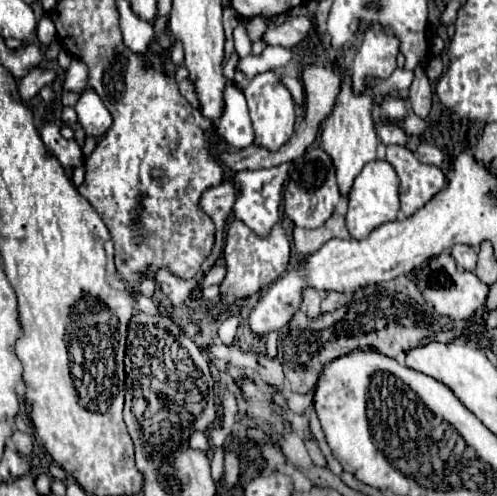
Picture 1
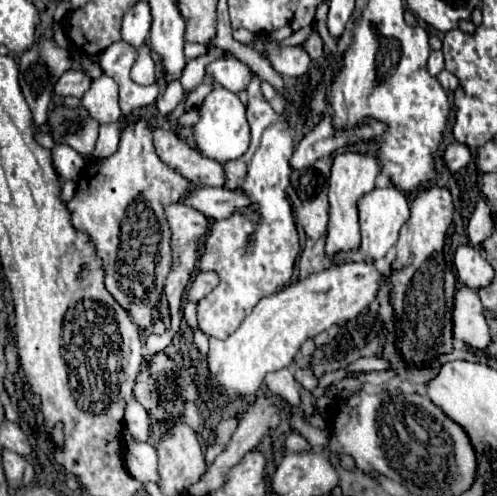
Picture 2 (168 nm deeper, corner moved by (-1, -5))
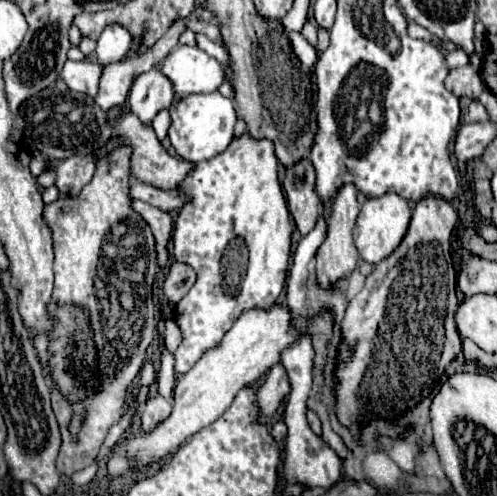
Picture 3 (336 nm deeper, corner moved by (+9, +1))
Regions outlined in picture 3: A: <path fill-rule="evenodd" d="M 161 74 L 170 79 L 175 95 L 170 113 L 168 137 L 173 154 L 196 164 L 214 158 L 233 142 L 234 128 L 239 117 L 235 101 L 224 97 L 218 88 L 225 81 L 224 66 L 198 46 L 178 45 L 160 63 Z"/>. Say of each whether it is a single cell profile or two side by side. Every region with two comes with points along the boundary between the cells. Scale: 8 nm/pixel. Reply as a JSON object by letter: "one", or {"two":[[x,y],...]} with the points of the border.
{"A":{"two":[[217,91],[189,93],[184,96],[175,97]]}}

